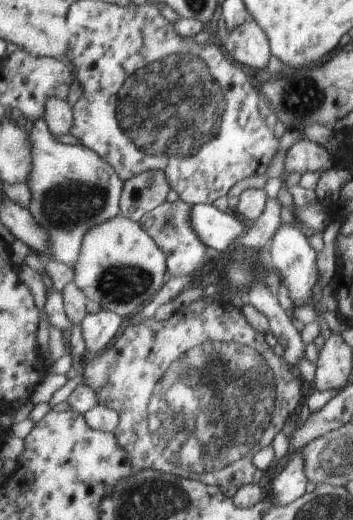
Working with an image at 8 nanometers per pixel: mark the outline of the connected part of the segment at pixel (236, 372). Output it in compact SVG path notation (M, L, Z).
M197 301L189 307L177 308L168 320L147 319L142 323L130 325L118 336L118 341L114 342L109 350L104 350L102 354L90 355L88 359L78 363L78 368L84 378L84 383L96 394L98 404L114 409L119 415L119 424L114 434L120 439L121 448L128 454L132 468L136 471L149 470L172 470L171 473L180 478L198 480L206 485L215 485L227 498L232 499L239 487L260 483L264 472L258 470L252 463L252 458L266 446L271 445L276 434L279 434L288 419L296 410L299 402L304 399L304 383L296 370L292 368L290 362L274 354L274 350L268 346L265 336L257 332L244 317L240 308L231 302L224 301Z

